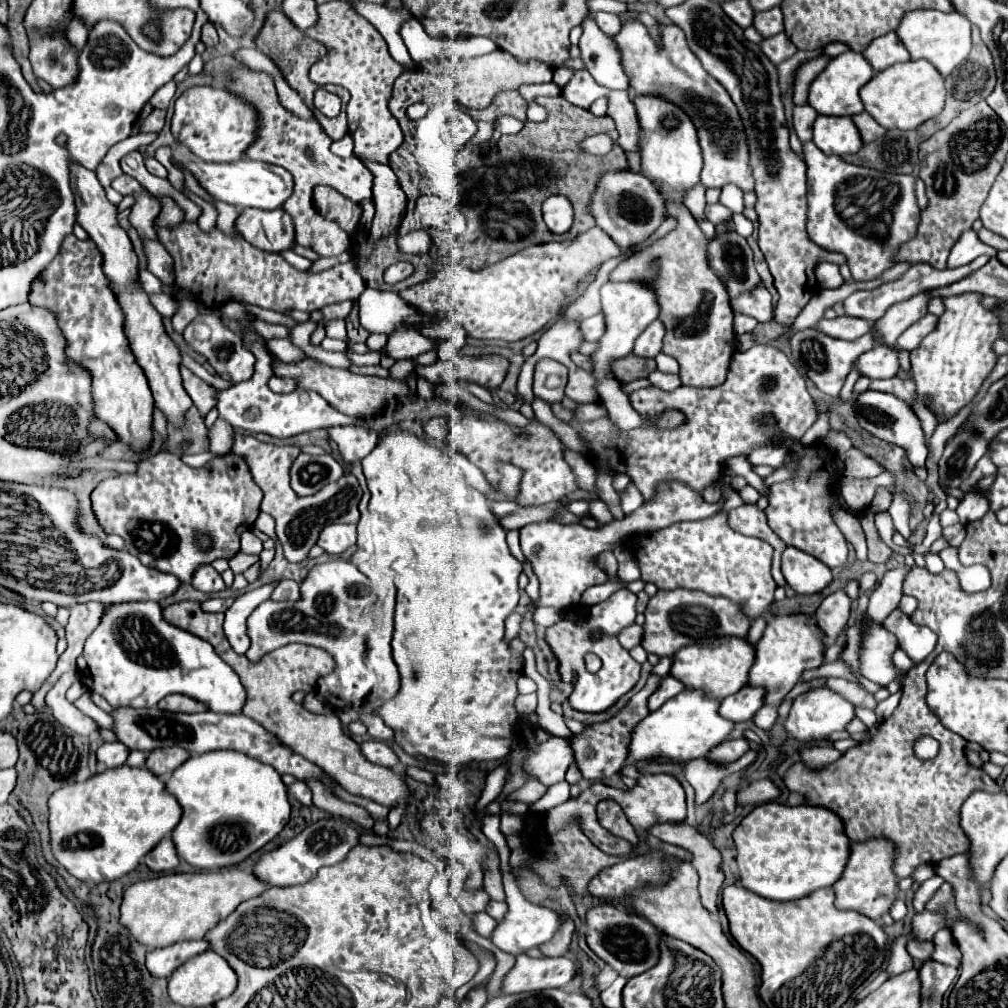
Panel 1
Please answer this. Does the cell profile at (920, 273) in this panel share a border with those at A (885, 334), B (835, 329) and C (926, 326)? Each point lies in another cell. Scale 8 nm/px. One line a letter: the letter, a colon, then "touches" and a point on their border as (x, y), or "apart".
A: touches (899, 302)
B: touches (857, 317)
C: apart

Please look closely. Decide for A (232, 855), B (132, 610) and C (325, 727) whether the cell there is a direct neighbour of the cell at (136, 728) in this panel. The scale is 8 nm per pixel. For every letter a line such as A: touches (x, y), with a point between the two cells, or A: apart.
A: touches (244, 754)
B: touches (135, 707)
C: touches (286, 745)

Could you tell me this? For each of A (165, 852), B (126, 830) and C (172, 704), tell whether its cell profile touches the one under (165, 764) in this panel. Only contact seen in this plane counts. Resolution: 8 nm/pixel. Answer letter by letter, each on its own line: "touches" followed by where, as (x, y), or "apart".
A: apart
B: touches (154, 773)
C: apart

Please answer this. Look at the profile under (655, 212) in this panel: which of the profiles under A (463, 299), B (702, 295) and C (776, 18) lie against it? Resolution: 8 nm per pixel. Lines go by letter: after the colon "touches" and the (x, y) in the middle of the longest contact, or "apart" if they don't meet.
A: touches (609, 236)
B: touches (665, 207)
C: apart

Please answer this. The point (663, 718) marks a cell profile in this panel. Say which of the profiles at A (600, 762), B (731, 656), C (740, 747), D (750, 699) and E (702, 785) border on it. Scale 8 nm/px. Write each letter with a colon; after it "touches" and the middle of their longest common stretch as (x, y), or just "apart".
A: touches (631, 736)
B: touches (704, 691)
C: touches (714, 746)
D: touches (723, 716)
E: touches (691, 759)

